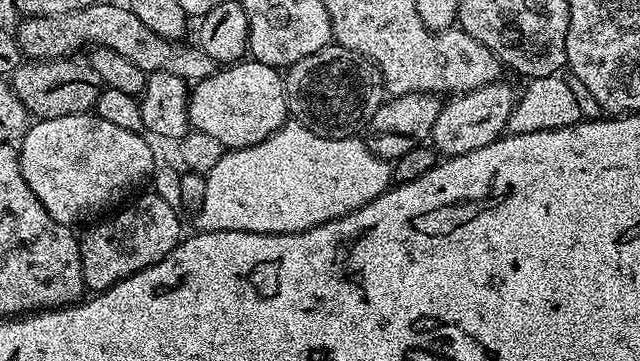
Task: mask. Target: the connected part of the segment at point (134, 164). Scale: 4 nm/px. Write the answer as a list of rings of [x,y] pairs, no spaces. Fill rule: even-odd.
[[[94,114],[35,120],[22,138],[19,168],[23,171],[25,182],[29,182],[29,190],[37,194],[37,198],[54,220],[68,226],[79,223],[82,225],[98,217],[98,212],[109,207],[126,188],[131,188],[134,184],[141,183],[146,176],[148,179],[152,175],[157,161],[155,152],[147,145],[146,139],[148,140],[146,135],[124,130],[122,126],[113,126],[113,122],[105,122]]]

